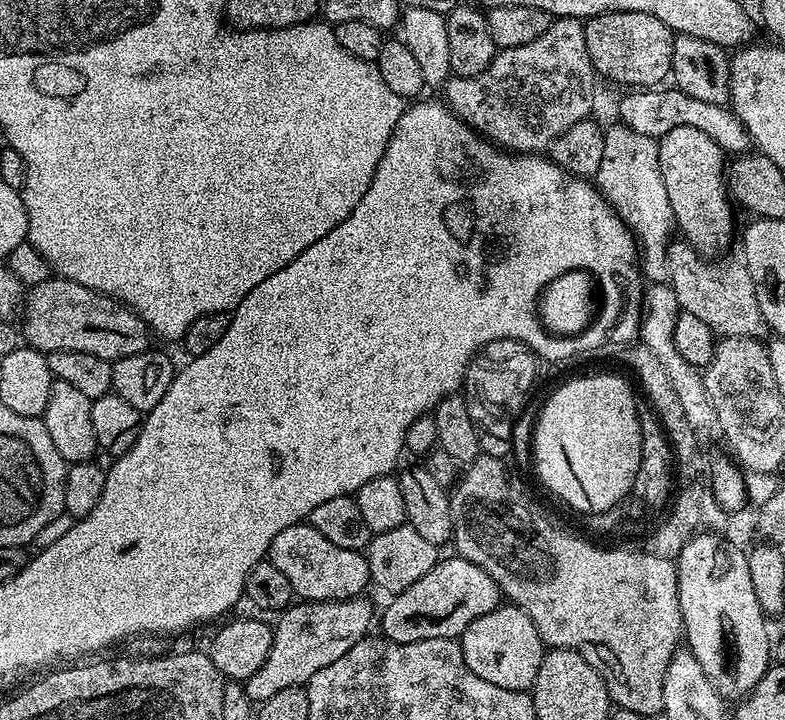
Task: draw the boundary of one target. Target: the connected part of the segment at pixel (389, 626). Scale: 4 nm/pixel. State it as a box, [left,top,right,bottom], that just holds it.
[378,555,502,644]

